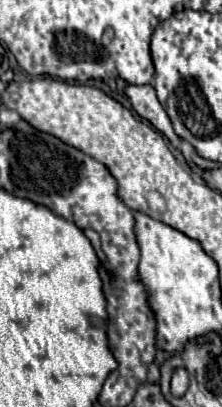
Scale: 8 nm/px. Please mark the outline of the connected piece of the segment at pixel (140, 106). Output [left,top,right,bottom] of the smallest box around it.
[125,85,181,149]

